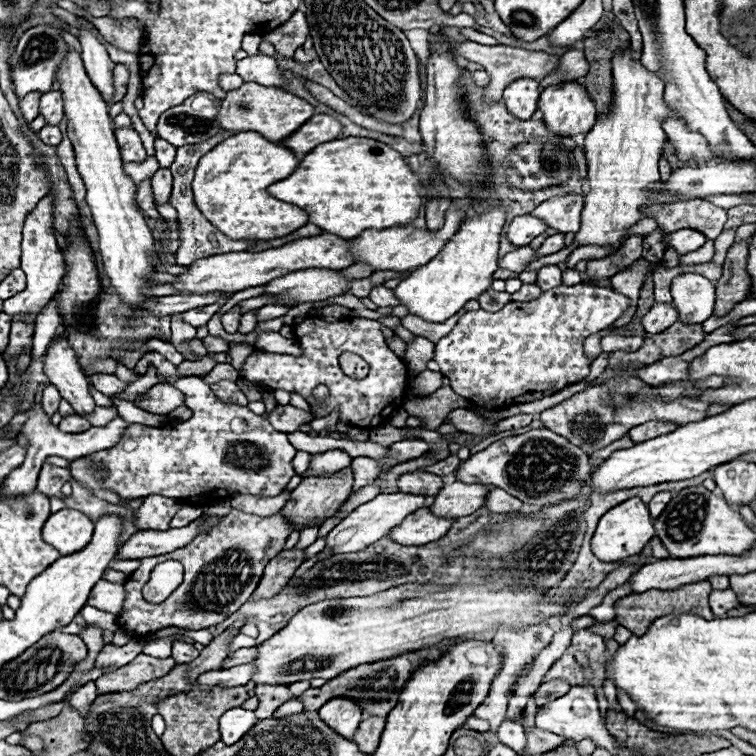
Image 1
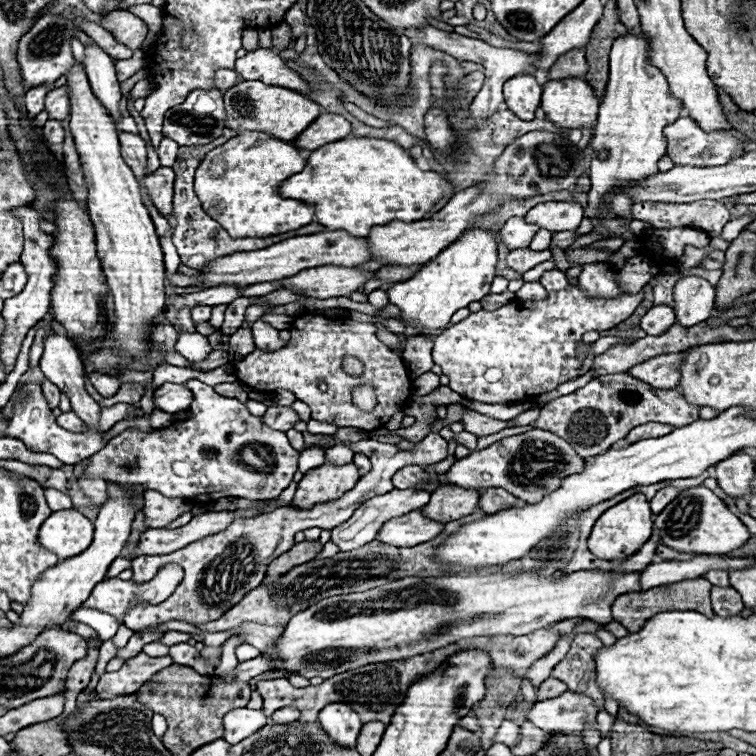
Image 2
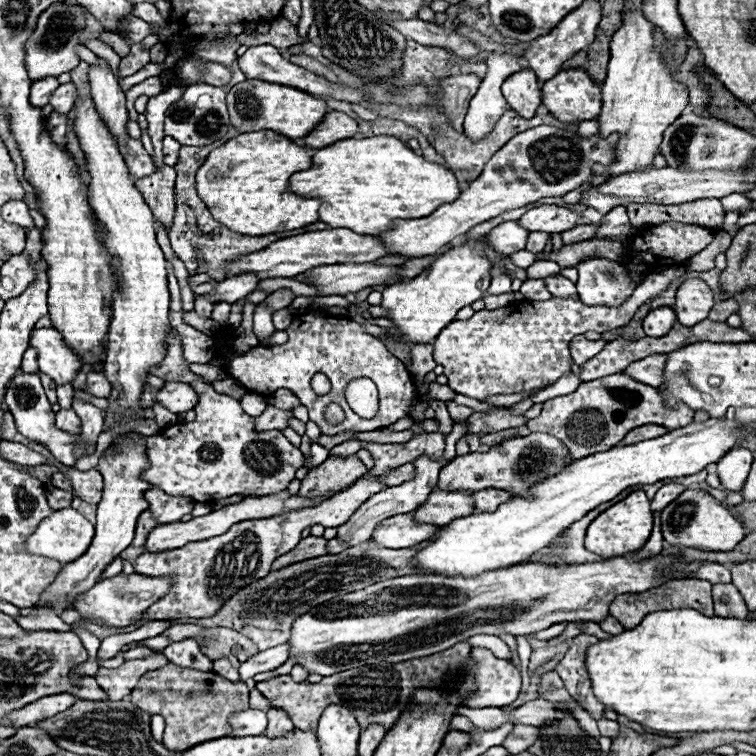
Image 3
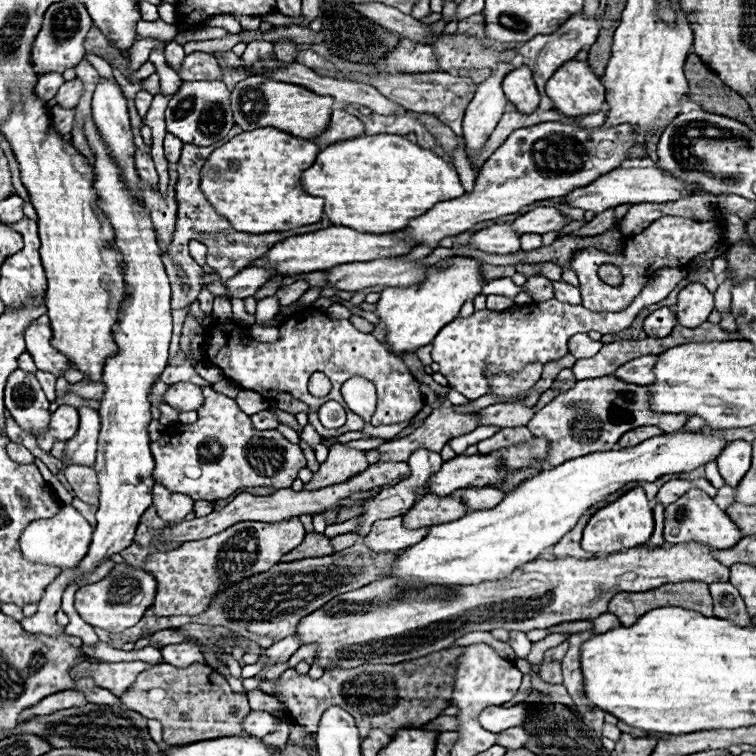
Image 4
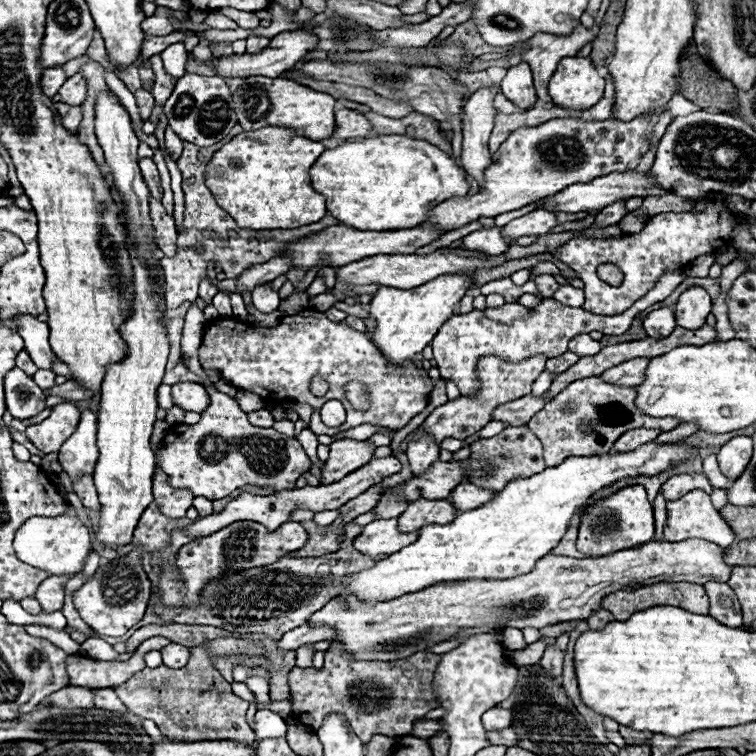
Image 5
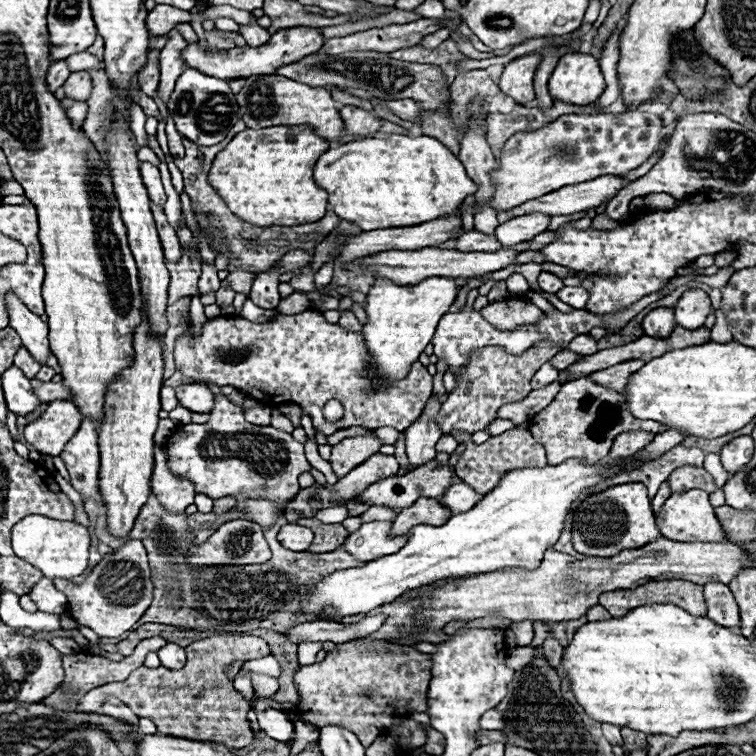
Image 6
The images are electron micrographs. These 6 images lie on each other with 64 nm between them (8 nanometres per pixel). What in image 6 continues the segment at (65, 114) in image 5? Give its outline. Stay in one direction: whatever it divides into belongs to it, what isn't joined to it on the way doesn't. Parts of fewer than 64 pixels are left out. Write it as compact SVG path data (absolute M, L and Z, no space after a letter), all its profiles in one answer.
M64 98L60 104L62 104L62 108L66 110L66 114L68 114L68 118L70 118L70 124L72 124L74 128L78 128L78 126L84 122L86 112L88 112L86 102L74 102L74 100Z

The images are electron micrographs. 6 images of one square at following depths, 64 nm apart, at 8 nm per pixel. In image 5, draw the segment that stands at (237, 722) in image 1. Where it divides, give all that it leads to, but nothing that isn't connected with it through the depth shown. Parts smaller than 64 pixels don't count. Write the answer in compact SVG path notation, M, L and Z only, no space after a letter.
M258 710L254 714L254 720L252 720L250 726L252 726L258 740L286 736L286 722L278 714L274 714L270 710Z

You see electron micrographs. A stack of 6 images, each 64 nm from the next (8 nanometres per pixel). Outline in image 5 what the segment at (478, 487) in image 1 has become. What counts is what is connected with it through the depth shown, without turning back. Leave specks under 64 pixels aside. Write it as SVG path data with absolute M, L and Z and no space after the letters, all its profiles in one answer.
M420 498L410 502L406 512L398 516L400 530L418 530L418 526L428 526L428 522L452 522L458 516L458 508L448 500L426 500Z

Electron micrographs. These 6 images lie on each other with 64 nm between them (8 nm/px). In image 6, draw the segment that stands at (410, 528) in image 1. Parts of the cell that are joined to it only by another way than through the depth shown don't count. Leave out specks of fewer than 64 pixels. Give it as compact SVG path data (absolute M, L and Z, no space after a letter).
M364 522L358 532L350 534L344 542L344 548L356 558L370 562L384 554L394 554L408 542L408 536L392 536L392 522Z

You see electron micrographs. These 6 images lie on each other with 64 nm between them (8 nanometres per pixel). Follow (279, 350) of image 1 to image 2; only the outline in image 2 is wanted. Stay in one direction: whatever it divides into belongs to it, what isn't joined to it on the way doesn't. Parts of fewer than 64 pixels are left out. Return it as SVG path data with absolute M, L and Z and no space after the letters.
M258 318L258 322L252 326L252 334L256 338L256 348L260 350L280 350L289 344L289 341L280 340L278 330L262 322L262 318Z

